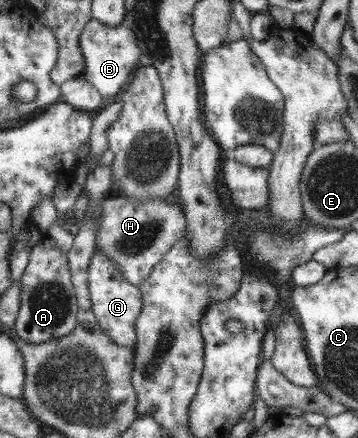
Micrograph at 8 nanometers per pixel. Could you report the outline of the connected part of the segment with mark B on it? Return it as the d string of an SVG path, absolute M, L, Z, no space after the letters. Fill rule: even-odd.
M94 18L86 23L86 27L80 34L80 48L84 54L84 62L86 62L82 77L92 82L102 97L119 95L139 67L138 61L140 61L142 50L134 35L134 31L126 25L110 26Z

